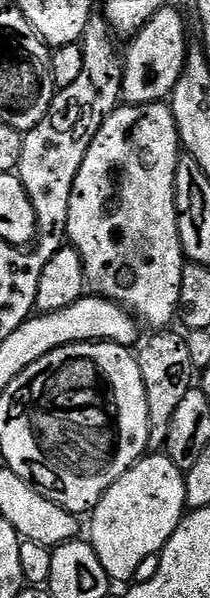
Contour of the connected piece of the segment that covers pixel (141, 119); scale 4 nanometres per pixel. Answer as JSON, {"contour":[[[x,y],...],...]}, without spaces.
{"contour":[[[156,101],[150,105],[130,105],[122,104],[118,109],[105,119],[103,127],[95,135],[91,147],[87,151],[87,159],[83,159],[83,167],[75,175],[75,183],[71,187],[71,207],[67,211],[67,237],[71,240],[72,248],[79,251],[85,267],[85,279],[88,288],[96,296],[105,297],[108,301],[117,301],[126,306],[130,313],[137,318],[138,322],[145,321],[154,330],[161,331],[172,326],[177,321],[177,304],[179,303],[179,279],[183,275],[183,267],[187,264],[187,258],[181,250],[181,240],[179,239],[179,227],[177,226],[177,184],[175,183],[175,171],[177,161],[183,155],[181,136],[175,123],[175,115],[168,104]]]}

